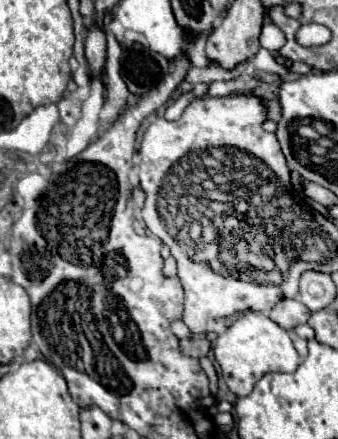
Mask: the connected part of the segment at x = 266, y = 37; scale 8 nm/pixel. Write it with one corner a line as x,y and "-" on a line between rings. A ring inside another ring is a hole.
264,24
262,34
260,34
260,46
270,52
278,52
284,44
286,44
284,32
274,24

